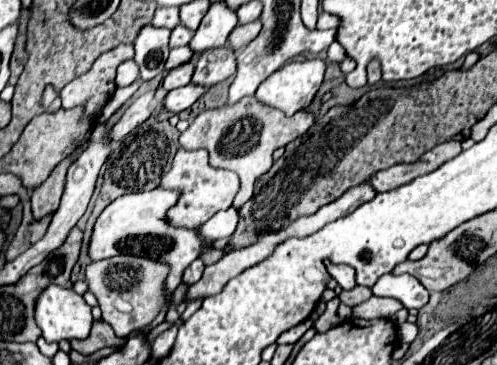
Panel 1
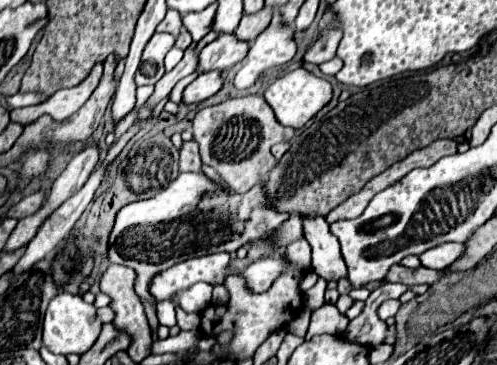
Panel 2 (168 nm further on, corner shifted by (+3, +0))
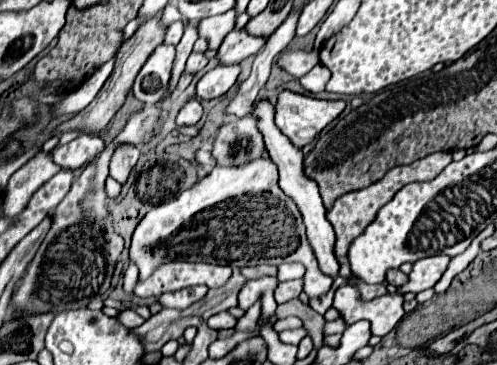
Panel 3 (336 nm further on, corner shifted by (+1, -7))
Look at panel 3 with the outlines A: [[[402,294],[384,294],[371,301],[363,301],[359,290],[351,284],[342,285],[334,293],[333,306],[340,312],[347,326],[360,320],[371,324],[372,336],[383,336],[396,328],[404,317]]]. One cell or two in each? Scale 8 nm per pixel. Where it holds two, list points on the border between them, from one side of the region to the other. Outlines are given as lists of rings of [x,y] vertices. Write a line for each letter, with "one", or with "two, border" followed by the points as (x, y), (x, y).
A: one

